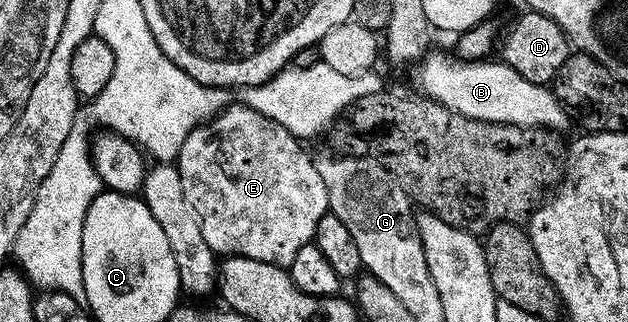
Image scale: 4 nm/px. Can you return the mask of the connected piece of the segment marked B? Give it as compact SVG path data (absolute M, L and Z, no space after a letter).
M431 51L418 62L419 85L423 88L420 90L431 100L439 101L469 119L481 119L502 125L533 125L552 131L560 131L559 129L569 125L563 104L555 98L554 92L547 85L521 79L521 75L513 71L513 67L504 65L499 59L464 61L448 53Z

